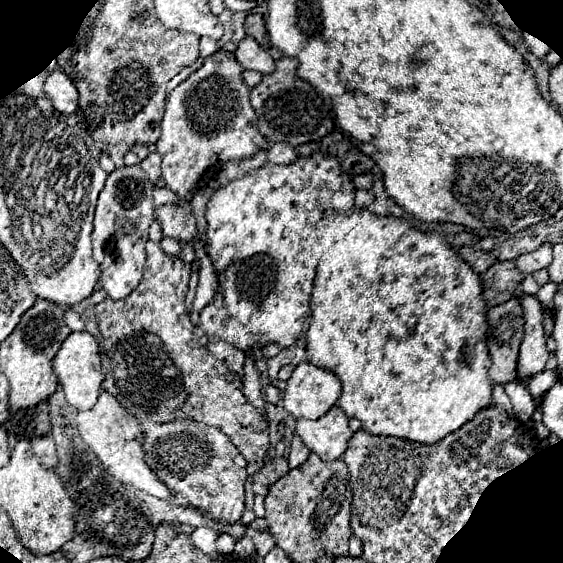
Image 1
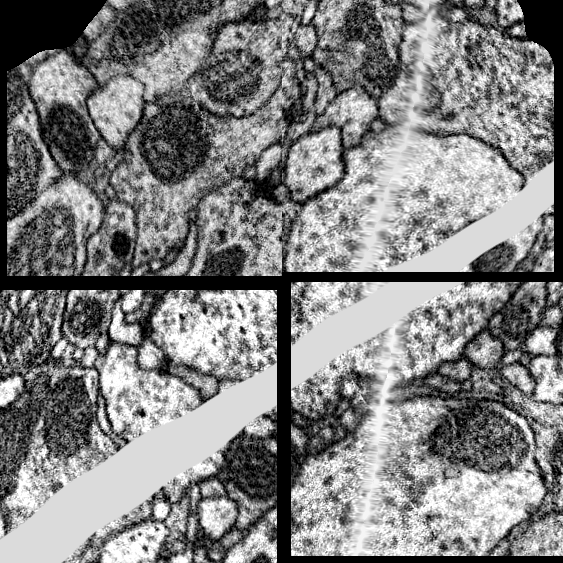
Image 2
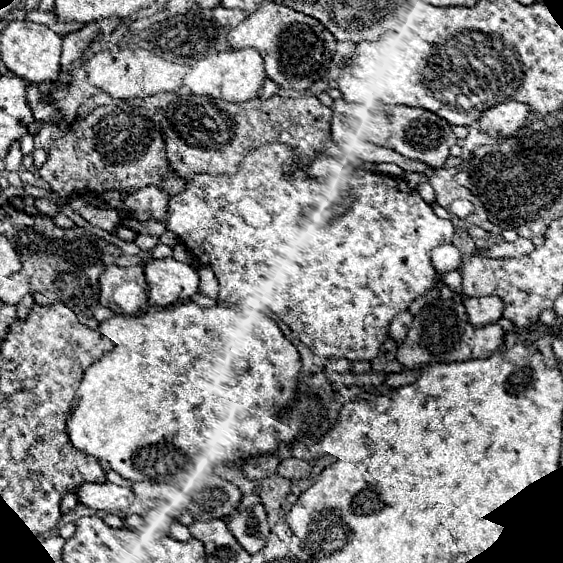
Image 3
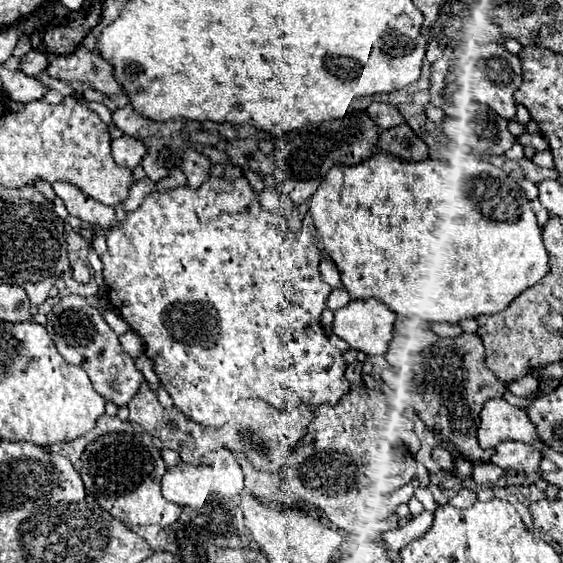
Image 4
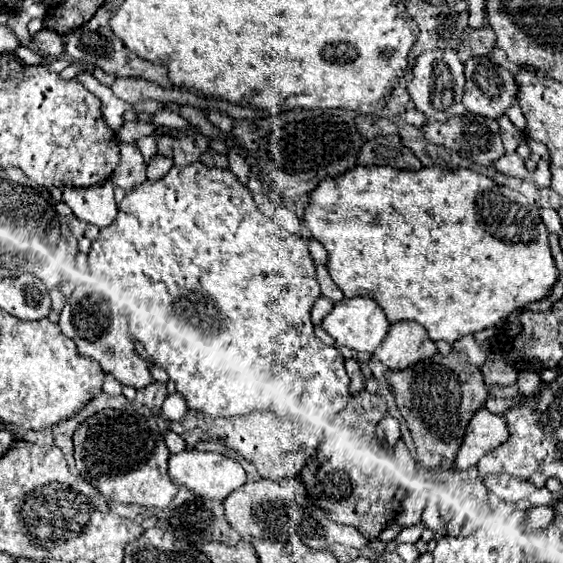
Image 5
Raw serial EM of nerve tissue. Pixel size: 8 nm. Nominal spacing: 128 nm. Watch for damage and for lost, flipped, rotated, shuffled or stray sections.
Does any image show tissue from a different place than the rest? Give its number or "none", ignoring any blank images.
none

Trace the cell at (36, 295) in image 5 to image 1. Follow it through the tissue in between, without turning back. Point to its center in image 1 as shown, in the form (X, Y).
(61, 91)

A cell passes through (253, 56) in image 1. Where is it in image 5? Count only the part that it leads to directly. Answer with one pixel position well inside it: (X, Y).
(132, 132)

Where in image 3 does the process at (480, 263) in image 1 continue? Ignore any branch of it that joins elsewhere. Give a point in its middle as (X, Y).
(293, 468)

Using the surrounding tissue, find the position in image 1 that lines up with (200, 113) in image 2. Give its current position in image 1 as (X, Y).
(159, 414)

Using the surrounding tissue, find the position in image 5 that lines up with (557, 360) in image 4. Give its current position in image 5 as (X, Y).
(552, 369)

